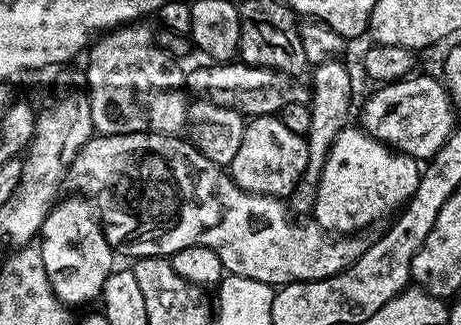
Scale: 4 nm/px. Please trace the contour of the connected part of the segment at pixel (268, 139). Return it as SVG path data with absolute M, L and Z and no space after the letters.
M263 114L247 121L244 140L240 140L236 156L232 156L228 173L230 179L242 190L286 200L302 181L307 164L308 144L305 137L284 128L284 124L280 124L275 115Z

